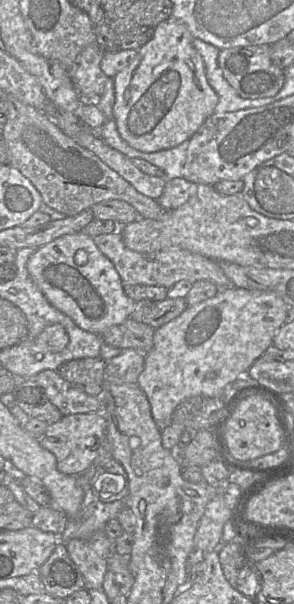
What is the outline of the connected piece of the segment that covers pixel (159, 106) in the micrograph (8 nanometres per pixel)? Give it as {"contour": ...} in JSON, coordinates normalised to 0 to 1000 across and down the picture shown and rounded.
{"contour":[[[585,28],[551,35],[520,61],[476,81],[459,99],[388,129],[391,171],[384,190],[412,228],[446,243],[517,253],[582,247],[643,232],[687,205],[728,189],[745,162],[707,137],[684,91],[656,76],[660,61],[636,43]]]}

